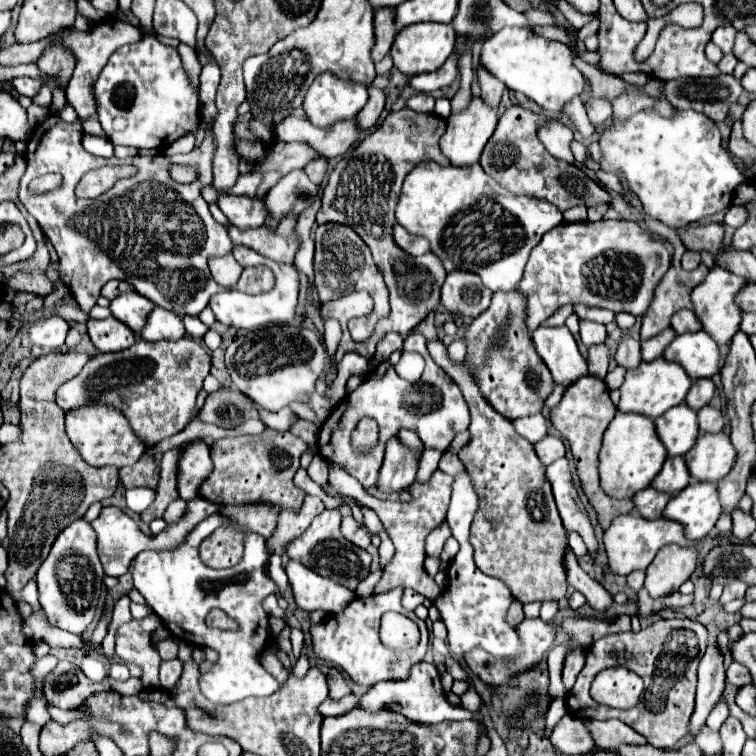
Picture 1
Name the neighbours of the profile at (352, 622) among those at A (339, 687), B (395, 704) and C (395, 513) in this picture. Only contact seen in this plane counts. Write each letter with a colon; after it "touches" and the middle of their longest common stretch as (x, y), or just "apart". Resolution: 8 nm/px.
A: touches (338, 668)
B: touches (400, 678)
C: touches (389, 589)

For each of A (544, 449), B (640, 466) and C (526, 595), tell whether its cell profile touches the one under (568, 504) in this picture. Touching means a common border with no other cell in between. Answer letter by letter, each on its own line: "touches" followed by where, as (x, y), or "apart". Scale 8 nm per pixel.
A: touches (554, 460)
B: apart
C: touches (554, 500)

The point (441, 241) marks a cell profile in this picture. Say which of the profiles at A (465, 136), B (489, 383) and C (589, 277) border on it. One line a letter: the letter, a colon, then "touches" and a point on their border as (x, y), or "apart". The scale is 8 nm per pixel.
A: touches (463, 165)
B: touches (504, 292)
C: touches (532, 250)

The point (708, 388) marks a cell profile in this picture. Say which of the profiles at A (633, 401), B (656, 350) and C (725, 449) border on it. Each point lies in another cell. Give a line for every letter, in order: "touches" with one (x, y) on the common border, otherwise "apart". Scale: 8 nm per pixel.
A: touches (688, 391)
B: apart
C: apart

